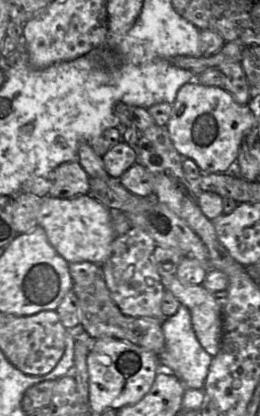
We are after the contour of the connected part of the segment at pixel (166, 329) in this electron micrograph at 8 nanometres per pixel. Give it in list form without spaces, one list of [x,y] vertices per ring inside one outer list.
[[[180,305],[175,315],[162,322],[161,330],[165,338],[166,350],[159,357],[160,365],[157,366],[157,374],[174,374],[185,388],[202,390],[212,358],[201,350],[196,341],[191,325],[189,310]]]

